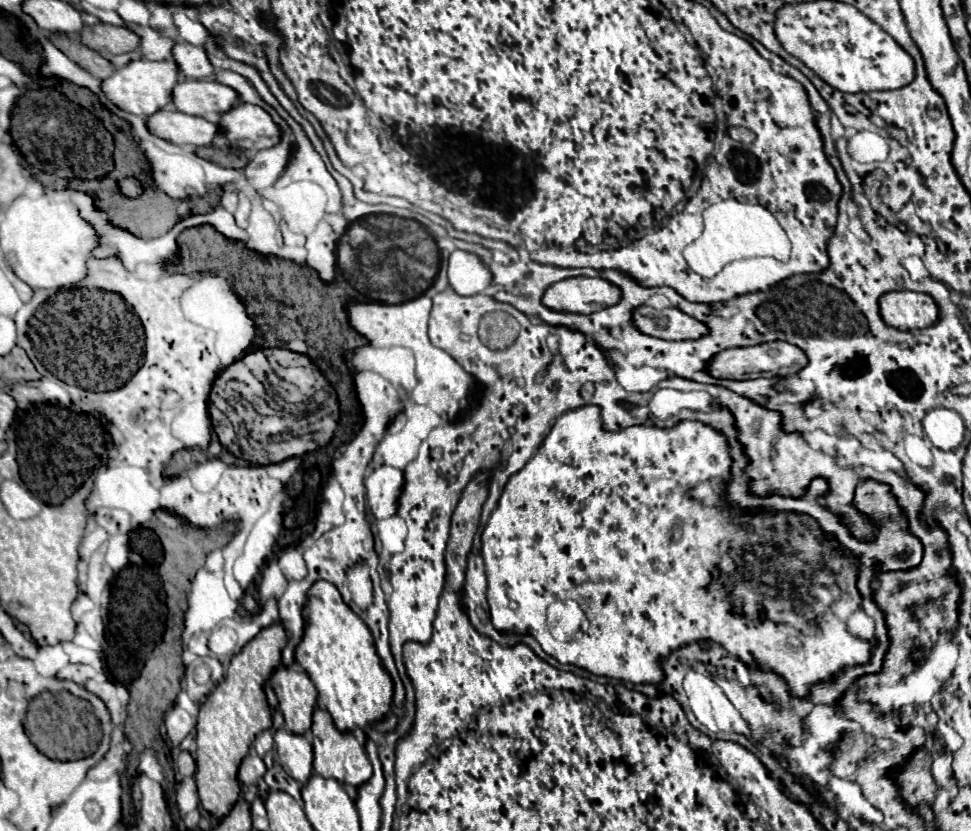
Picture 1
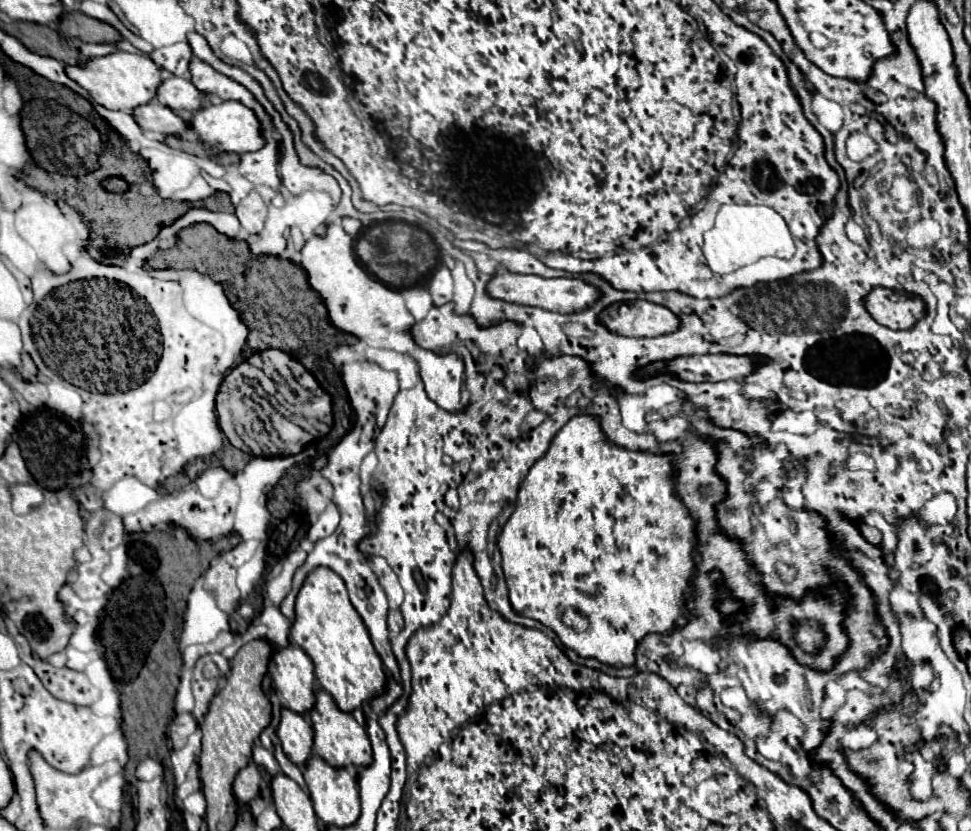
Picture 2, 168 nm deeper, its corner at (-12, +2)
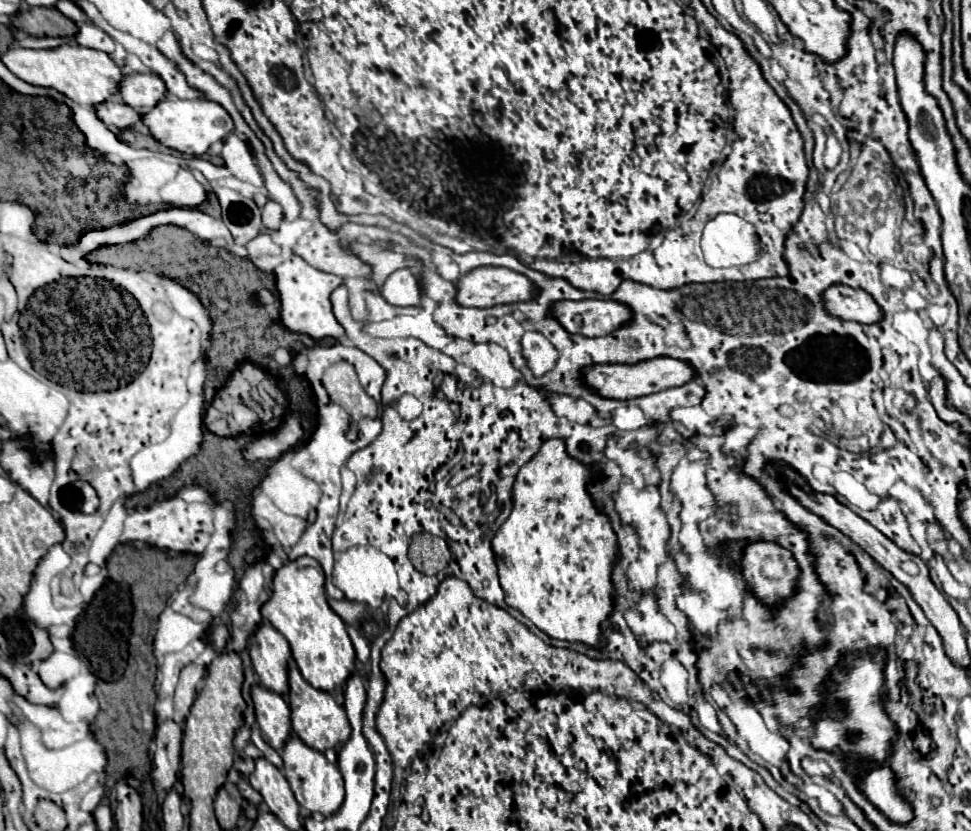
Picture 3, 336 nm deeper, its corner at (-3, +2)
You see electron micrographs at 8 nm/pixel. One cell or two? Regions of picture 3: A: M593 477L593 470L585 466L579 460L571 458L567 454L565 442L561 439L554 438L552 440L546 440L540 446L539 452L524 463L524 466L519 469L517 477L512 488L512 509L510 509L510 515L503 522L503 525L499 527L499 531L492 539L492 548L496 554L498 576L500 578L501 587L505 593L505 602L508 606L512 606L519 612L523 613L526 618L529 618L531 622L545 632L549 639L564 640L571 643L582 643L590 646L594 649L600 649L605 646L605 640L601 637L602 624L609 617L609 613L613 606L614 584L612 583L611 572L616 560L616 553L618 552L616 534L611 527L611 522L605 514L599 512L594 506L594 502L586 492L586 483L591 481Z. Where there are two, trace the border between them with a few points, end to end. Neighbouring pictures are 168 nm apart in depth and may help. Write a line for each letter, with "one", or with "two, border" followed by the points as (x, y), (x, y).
A: one

